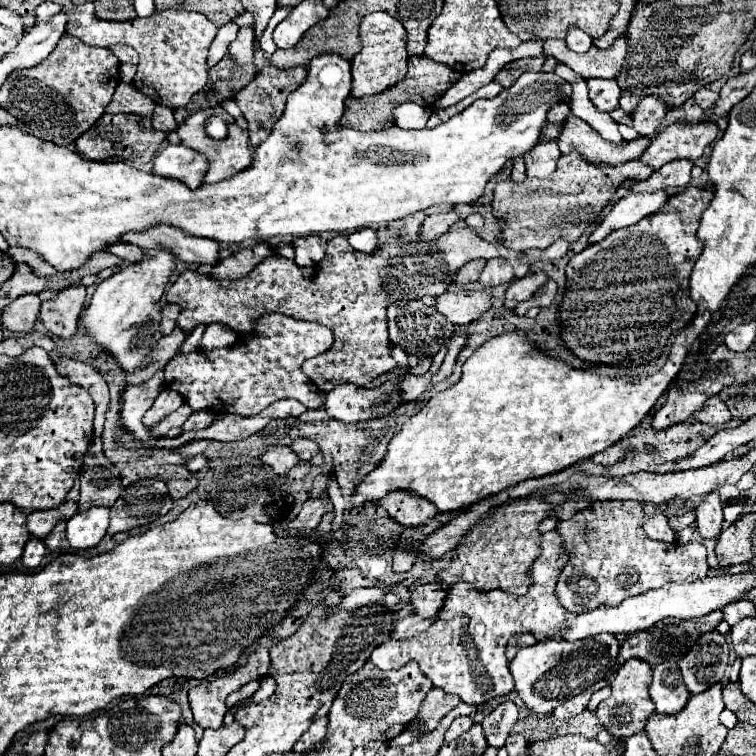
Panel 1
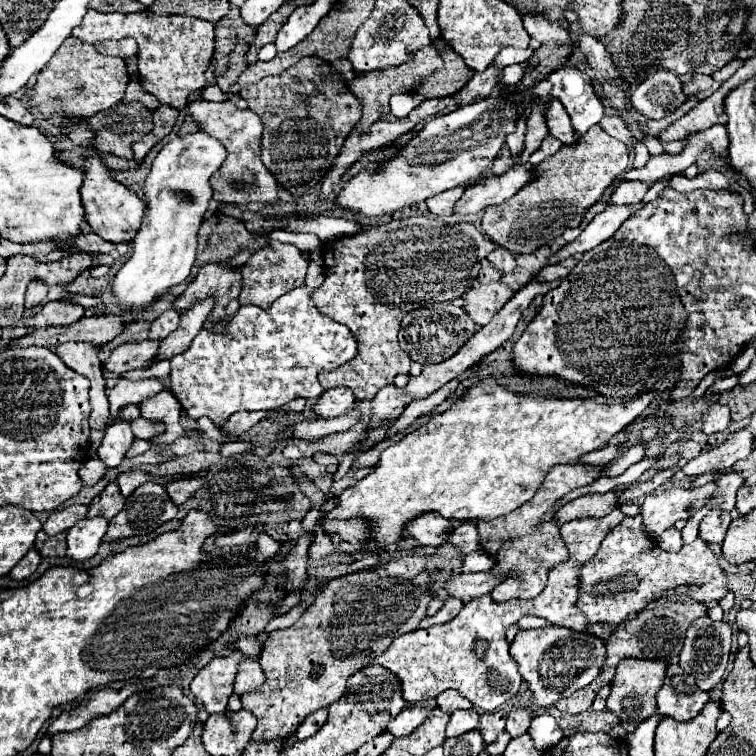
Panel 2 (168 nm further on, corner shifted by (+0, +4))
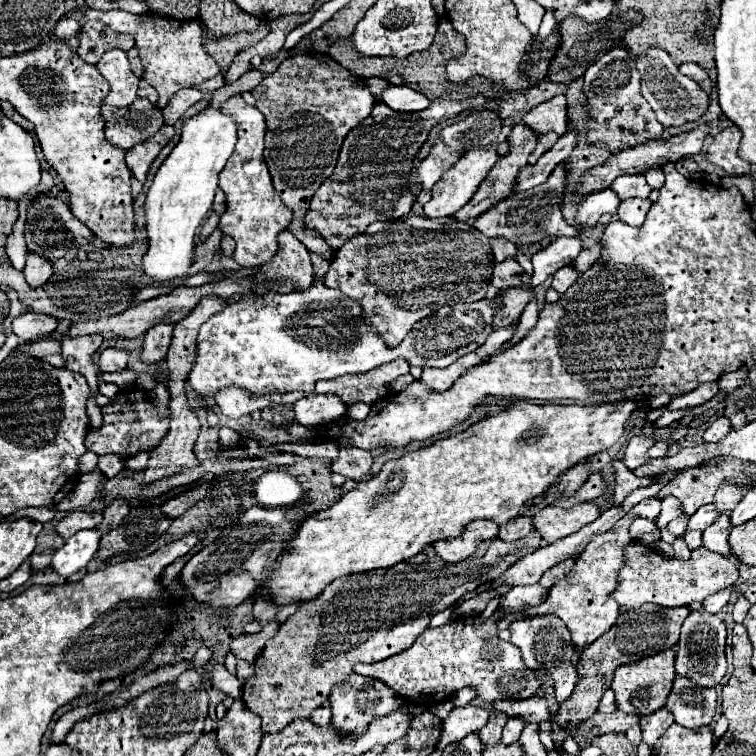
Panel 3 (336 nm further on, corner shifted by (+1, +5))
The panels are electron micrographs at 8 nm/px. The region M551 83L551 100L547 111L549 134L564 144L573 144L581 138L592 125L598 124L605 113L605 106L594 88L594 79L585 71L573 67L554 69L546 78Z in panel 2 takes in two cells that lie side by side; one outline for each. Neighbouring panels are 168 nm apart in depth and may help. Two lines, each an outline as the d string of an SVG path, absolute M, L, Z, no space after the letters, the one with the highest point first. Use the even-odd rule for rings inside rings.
M560 67L552 70L546 80L551 83L551 98L559 100L565 107L578 138L581 138L592 125L598 124L604 117L605 106L603 106L601 97L593 89L595 80L589 77L585 71L573 67Z
M551 98L546 111L547 128L550 135L553 135L564 144L573 144L578 141L571 117L569 117L565 107L559 100Z

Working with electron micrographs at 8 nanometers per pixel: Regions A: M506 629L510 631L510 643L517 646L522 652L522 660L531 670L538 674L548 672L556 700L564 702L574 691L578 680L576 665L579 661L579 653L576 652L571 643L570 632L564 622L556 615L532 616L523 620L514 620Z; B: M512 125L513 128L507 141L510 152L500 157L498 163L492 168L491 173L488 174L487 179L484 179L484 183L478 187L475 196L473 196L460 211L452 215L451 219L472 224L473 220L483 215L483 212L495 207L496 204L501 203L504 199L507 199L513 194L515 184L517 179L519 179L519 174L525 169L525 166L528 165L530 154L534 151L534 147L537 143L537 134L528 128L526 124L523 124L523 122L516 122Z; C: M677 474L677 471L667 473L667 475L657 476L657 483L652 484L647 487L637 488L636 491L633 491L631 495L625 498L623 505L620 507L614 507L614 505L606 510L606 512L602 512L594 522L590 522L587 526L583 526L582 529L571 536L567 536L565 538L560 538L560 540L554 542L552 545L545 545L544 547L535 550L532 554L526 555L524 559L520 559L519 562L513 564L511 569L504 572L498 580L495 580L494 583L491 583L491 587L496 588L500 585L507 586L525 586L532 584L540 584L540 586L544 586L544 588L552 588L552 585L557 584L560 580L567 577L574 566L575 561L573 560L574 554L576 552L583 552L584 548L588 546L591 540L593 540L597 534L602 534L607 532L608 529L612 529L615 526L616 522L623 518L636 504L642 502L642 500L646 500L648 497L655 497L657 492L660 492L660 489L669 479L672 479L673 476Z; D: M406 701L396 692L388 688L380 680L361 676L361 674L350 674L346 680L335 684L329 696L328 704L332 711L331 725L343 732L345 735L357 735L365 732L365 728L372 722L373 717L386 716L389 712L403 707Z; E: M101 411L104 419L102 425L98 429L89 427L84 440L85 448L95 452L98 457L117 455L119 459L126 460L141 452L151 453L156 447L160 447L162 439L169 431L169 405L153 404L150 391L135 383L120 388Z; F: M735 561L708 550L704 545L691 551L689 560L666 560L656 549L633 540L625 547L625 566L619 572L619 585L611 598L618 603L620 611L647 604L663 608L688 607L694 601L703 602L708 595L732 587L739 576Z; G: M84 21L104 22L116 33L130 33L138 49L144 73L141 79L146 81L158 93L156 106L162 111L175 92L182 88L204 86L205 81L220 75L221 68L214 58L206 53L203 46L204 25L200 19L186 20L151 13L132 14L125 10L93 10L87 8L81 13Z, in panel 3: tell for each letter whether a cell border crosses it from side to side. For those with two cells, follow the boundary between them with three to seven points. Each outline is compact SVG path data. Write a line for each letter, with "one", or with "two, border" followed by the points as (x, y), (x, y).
A: one
B: one
C: two, border (572, 558), (566, 558), (553, 565), (537, 582)
D: one
E: one
F: one
G: one

